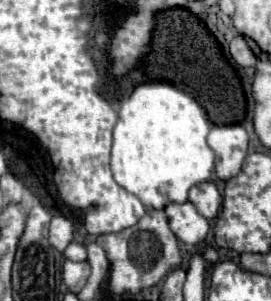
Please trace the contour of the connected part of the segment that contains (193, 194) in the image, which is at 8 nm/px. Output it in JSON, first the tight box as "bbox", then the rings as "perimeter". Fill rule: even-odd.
{"bbox":[190,183,222,221],"perimeter":[[[200,183],[190,189],[190,203],[196,207],[196,211],[212,221],[222,205],[222,195],[216,189],[214,183]]]}

